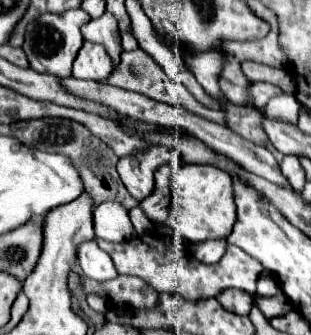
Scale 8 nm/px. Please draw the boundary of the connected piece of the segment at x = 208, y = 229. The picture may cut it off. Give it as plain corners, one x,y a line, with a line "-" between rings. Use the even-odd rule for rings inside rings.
182,164
172,176
172,206
170,206
170,226
172,230
190,240
204,242
226,238
232,232
236,222
236,204
234,204
234,180
228,172
206,166
206,164

